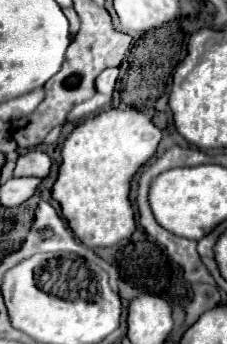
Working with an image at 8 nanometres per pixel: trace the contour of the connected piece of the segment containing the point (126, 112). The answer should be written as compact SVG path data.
M112 107L108 111L102 111L100 115L90 117L84 123L76 125L74 131L64 139L62 163L52 187L52 199L60 203L62 215L68 219L68 227L86 247L90 249L112 247L134 233L136 229L134 211L128 201L130 181L134 173L138 171L138 167L142 167L144 161L148 161L154 155L160 139L162 139L160 129L141 111L130 109L130 107Z

